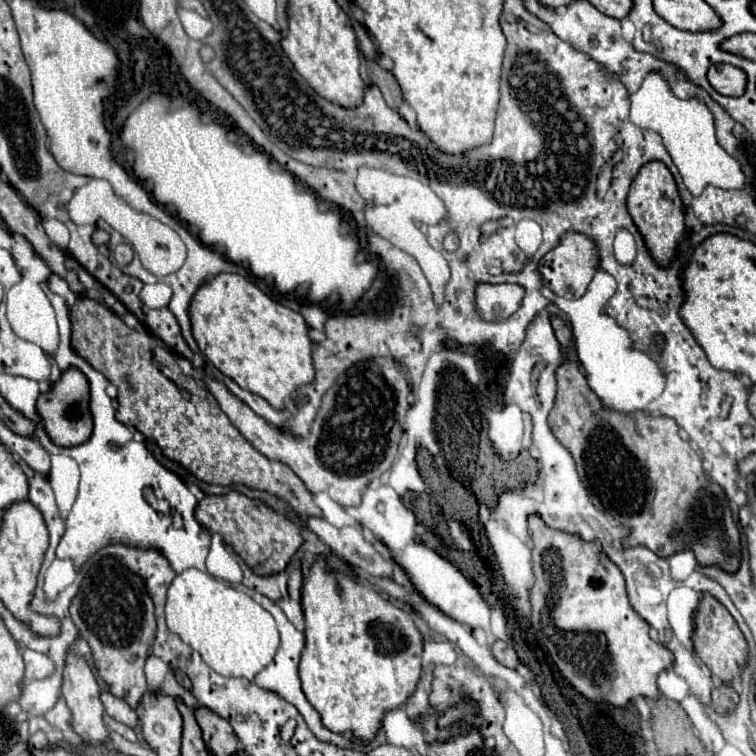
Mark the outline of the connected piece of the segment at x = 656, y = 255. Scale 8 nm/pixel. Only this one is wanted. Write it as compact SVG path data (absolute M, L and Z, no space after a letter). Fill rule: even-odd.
M647 163L643 171L635 177L635 183L631 185L629 199L627 199L629 215L633 217L633 223L637 225L653 261L659 267L669 267L677 245L681 243L685 235L685 221L683 221L683 203L677 193L677 185L673 181L673 175L663 163Z

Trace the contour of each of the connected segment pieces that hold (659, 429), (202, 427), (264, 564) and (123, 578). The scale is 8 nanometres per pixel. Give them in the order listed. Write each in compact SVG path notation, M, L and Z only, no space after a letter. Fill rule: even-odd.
M569 361L569 363L565 363L563 367L559 367L559 371L557 371L557 399L555 399L555 407L553 407L551 415L549 415L549 425L551 425L553 435L559 439L559 443L573 455L573 459L575 459L575 463L577 463L579 477L581 477L585 489L587 489L587 493L589 493L591 503L593 503L599 511L603 509L605 513L611 513L619 523L623 523L625 527L629 527L629 535L623 539L623 547L639 547L639 545L641 545L641 547L651 549L653 553L659 551L659 553L655 553L655 555L657 555L657 557L663 557L663 559L675 555L675 553L679 553L679 551L689 549L689 551L695 553L697 563L699 563L701 567L717 565L717 567L721 567L721 569L727 571L727 573L735 573L735 571L739 569L739 565L741 565L741 533L739 533L739 527L737 527L737 523L735 523L735 519L733 519L733 513L731 513L731 509L729 509L727 495L725 495L725 491L723 491L721 485L709 485L707 475L705 475L705 471L703 471L703 467L701 467L701 457L693 451L691 443L679 435L679 427L677 427L677 423L675 423L673 419L667 419L667 417L651 417L651 415L647 415L647 413L639 413L639 415L619 415L619 413L615 413L615 411L603 409L599 397L589 389L587 379L585 379L583 373L579 371L579 365L573 363L573 361Z
M77 299L71 307L71 323L73 349L119 389L117 419L155 441L167 459L181 463L199 481L223 487L243 483L249 489L269 491L283 499L301 517L321 517L321 509L303 481L287 465L285 477L279 477L277 463L261 455L239 433L205 387L183 375L175 355L159 339L129 329L109 307L91 299Z
M229 491L227 495L205 495L195 511L195 517L211 533L219 533L223 541L253 569L253 573L263 577L285 571L291 557L305 543L299 527L291 519L237 491Z
M107 557L95 563L83 579L79 595L71 603L71 619L79 629L81 639L89 643L95 667L109 691L137 709L141 697L149 691L143 665L155 639L153 603L143 581L137 575L131 575L117 559Z

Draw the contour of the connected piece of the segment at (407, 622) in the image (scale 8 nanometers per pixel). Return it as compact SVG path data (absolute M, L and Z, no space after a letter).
M323 557L311 565L309 581L303 585L303 613L305 649L301 653L299 677L307 701L321 715L321 721L329 731L349 731L353 739L369 743L381 729L383 715L399 709L417 687L423 655L421 633L417 631L409 613L391 605L369 585L361 585L341 573L327 573L327 561Z

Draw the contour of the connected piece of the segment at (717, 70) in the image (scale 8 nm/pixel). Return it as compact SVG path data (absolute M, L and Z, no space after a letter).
M711 65L707 71L707 81L719 95L739 97L743 95L743 87L747 85L747 77L743 71L731 65Z

